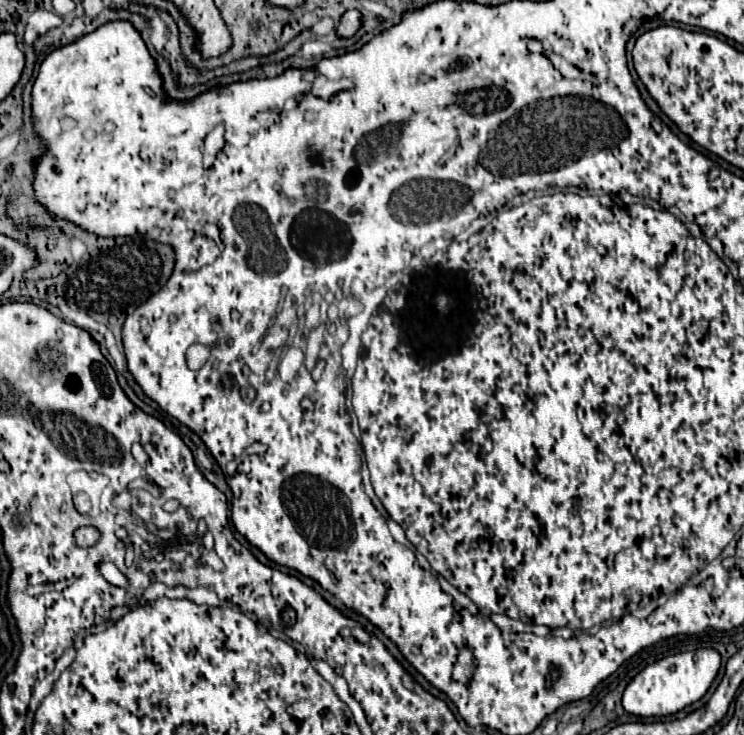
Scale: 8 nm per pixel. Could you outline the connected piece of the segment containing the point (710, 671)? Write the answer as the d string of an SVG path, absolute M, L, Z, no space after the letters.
M699 648L695 652L681 652L675 656L661 658L651 666L643 668L623 692L623 708L629 714L651 718L651 716L669 716L681 708L697 702L715 680L721 666L721 656L713 648Z

